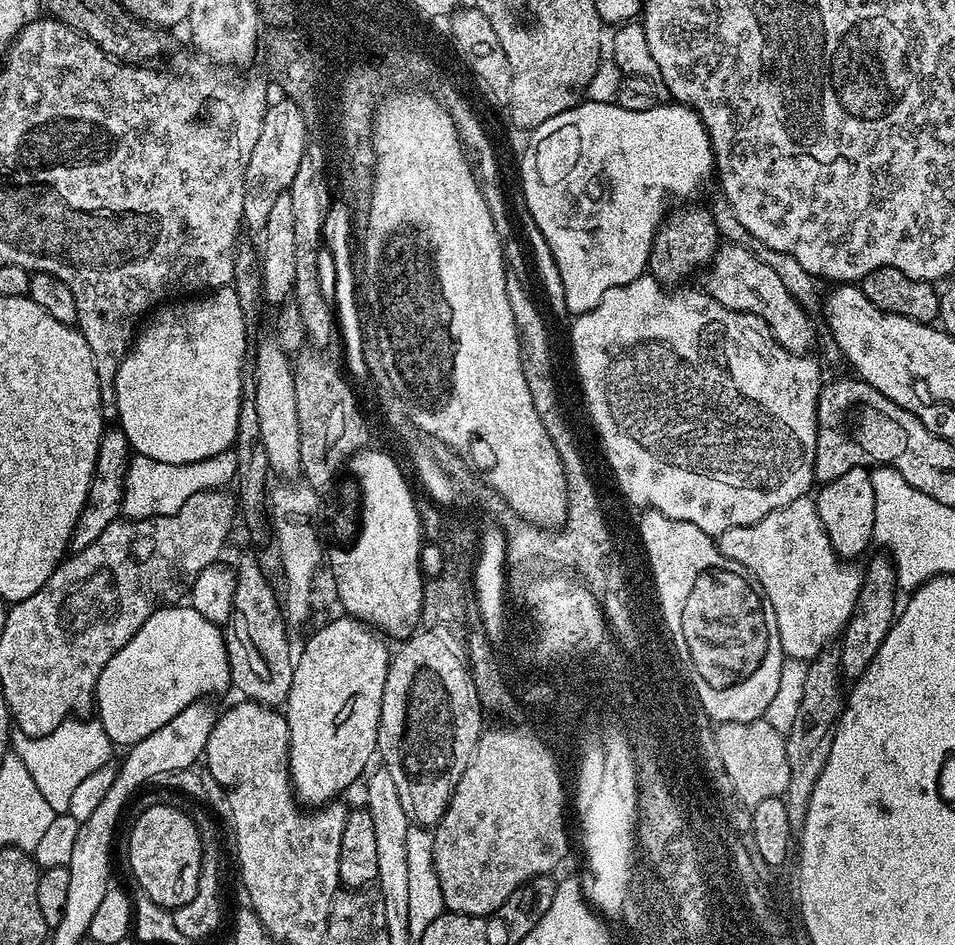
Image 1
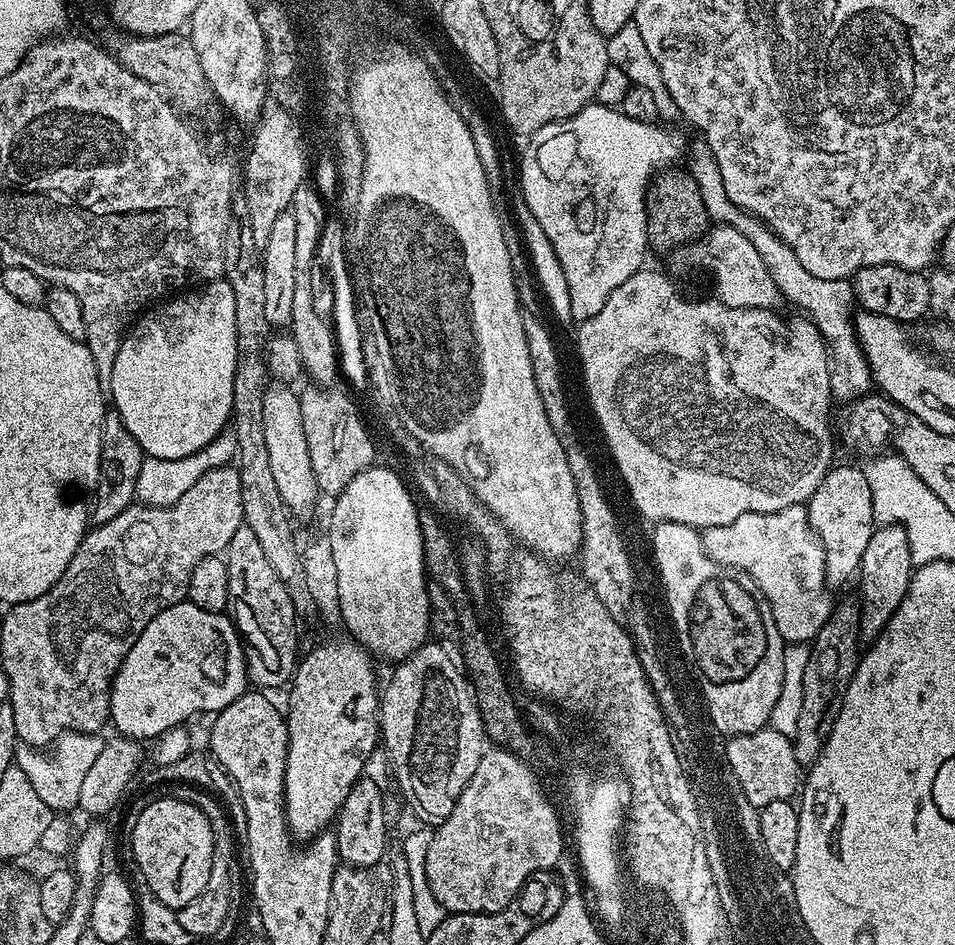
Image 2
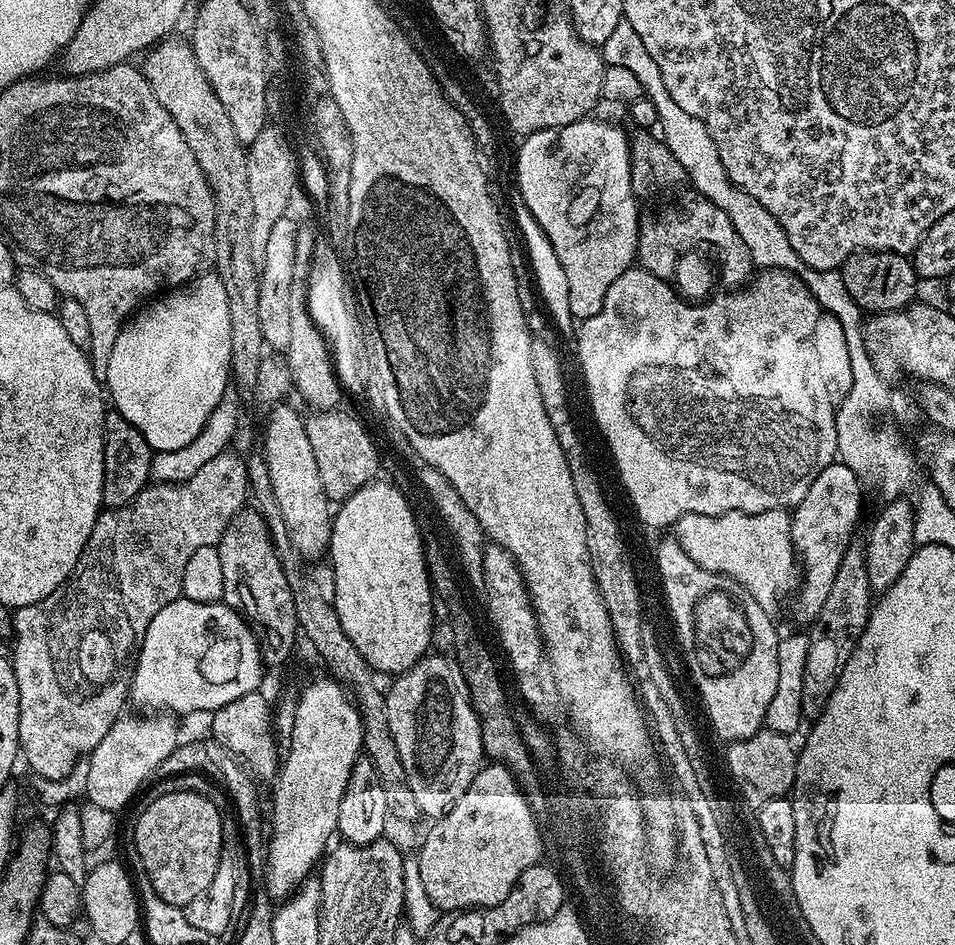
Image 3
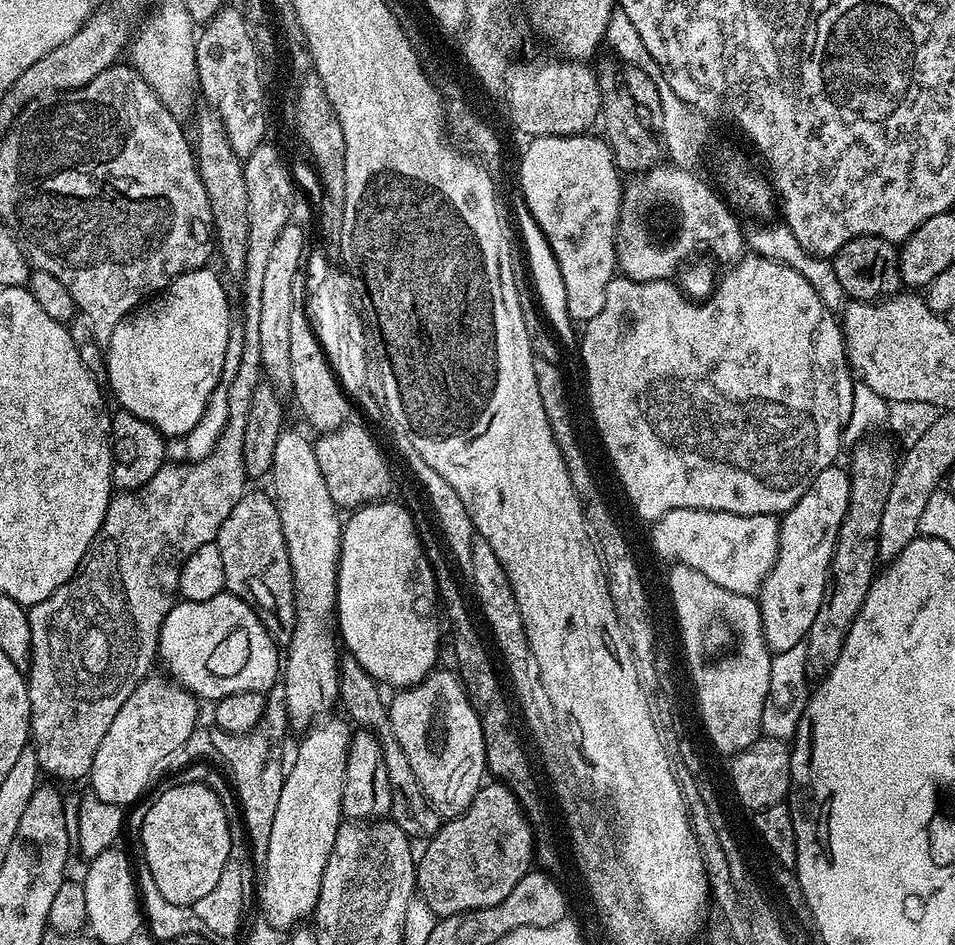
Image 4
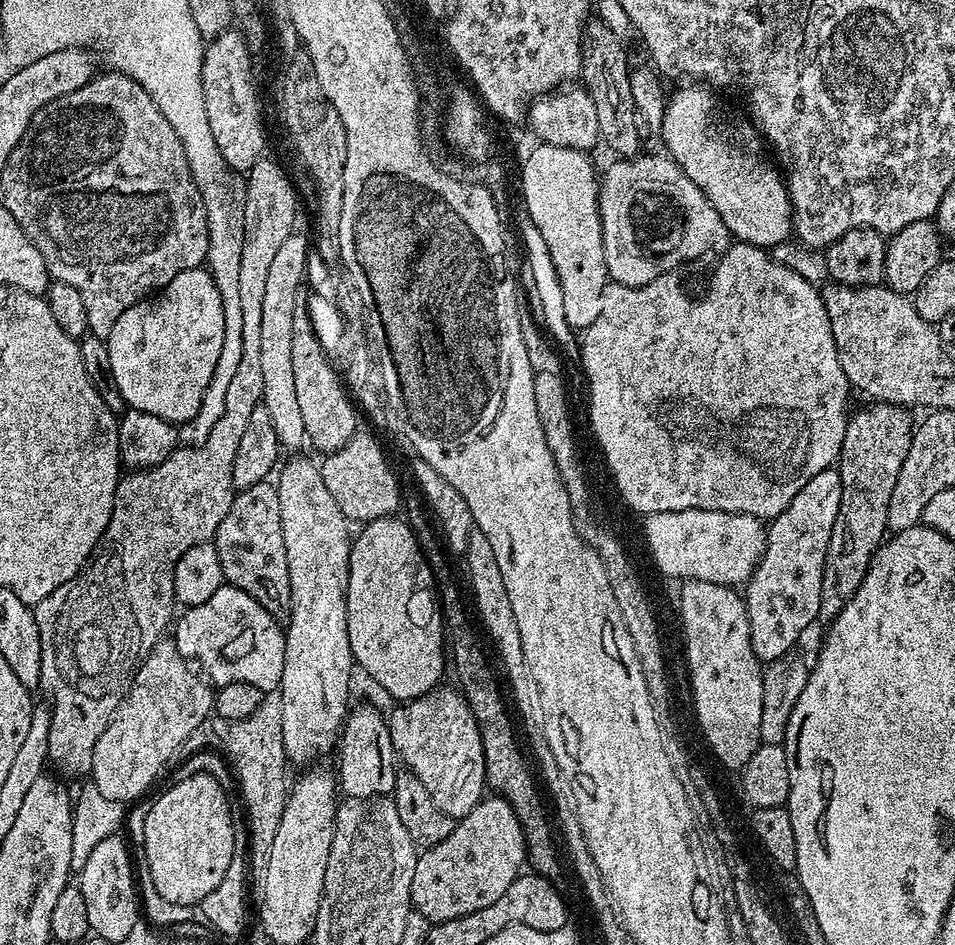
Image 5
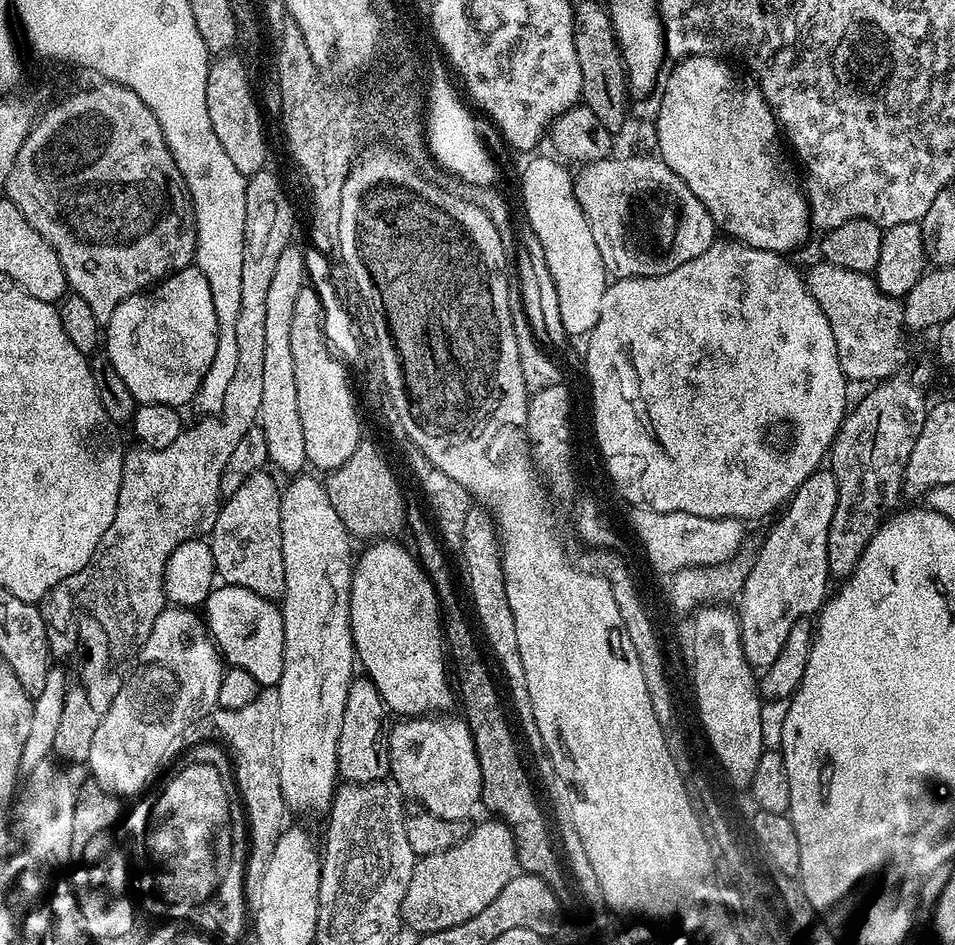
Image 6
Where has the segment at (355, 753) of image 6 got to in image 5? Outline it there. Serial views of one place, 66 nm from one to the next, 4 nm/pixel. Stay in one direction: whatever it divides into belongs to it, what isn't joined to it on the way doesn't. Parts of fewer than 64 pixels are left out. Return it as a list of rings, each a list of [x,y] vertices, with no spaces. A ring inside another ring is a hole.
[[[360,704],[357,708],[355,705],[344,718],[342,731],[338,736],[339,748],[338,788],[345,797],[369,800],[371,796],[388,796],[391,793],[396,784],[398,760],[392,750],[392,739],[383,711],[380,713],[372,704]]]

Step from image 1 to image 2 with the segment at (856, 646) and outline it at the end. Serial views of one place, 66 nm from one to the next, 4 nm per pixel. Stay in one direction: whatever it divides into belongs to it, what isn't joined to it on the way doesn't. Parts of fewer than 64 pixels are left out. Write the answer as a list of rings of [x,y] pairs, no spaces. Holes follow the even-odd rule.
[[[900,524],[879,525],[873,529],[870,541],[862,554],[858,573],[858,603],[860,605],[859,632],[863,641],[871,642],[888,624],[894,610],[905,597],[912,580],[914,565],[910,558],[909,538]]]

